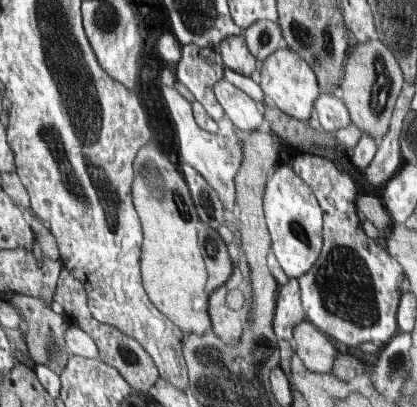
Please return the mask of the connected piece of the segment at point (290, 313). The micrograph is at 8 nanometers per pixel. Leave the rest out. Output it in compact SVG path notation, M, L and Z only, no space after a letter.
M290 278L280 285L276 302L275 320L273 322L276 337L280 340L293 341L292 330L300 322L307 320L302 307L300 288L297 278Z

